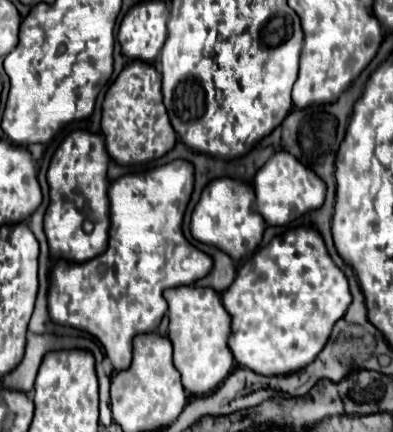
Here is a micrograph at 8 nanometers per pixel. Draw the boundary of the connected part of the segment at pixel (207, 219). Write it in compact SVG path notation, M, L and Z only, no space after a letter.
M216 178L202 190L200 202L192 212L190 224L190 232L198 242L212 244L224 250L232 260L240 260L242 256L254 252L262 240L264 228L266 222L256 212L254 188L250 184L232 178Z

